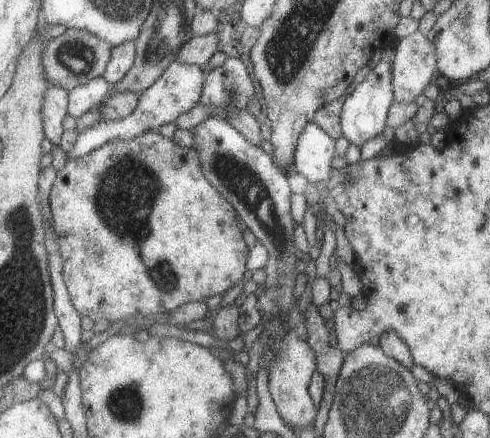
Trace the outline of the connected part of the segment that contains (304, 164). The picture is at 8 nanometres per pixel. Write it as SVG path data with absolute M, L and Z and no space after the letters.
M311 122L300 136L293 164L310 183L321 186L333 174L336 155L336 140L321 125Z

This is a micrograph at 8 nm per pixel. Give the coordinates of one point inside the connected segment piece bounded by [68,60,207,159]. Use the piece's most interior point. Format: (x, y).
(180, 89)

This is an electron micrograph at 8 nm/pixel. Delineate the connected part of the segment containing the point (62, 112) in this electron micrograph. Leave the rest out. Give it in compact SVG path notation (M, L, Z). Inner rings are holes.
M49 82L42 111L46 138L51 141L51 144L59 145L61 136L63 136L63 132L66 130L63 128L63 122L65 122L68 114L69 95L70 92L68 90Z

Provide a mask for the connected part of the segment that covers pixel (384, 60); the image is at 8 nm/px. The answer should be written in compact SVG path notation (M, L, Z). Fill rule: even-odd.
M388 48L381 52L381 59L375 65L372 72L361 81L359 86L353 86L352 93L347 97L346 103L342 108L342 129L344 136L355 147L363 146L365 142L377 138L385 126L388 126L388 116L390 108L395 102L394 86L393 86L393 60L395 49Z

